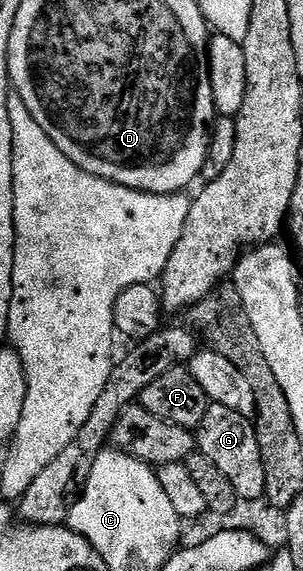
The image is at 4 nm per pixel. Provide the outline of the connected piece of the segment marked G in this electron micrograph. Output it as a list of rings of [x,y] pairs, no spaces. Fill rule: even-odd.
[[[212,404],[208,412],[204,412],[204,420],[200,420],[196,431],[197,453],[208,456],[224,476],[228,476],[232,488],[236,488],[242,502],[266,497],[266,473],[264,460],[260,456],[260,440],[255,423],[249,417],[232,408],[224,408],[224,404]]]

